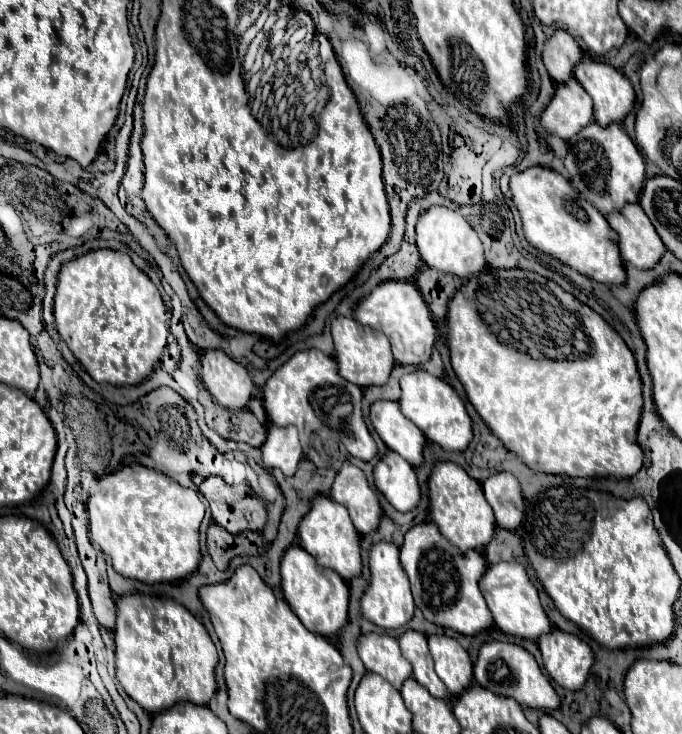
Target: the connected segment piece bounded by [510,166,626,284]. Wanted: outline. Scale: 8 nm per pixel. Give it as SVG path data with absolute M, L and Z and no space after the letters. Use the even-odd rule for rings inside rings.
M534 166L514 174L510 190L522 216L524 236L534 248L558 258L566 266L596 282L626 282L624 262L620 262L620 250L616 250L616 234L608 230L608 220L588 200L584 200L564 176L554 170Z

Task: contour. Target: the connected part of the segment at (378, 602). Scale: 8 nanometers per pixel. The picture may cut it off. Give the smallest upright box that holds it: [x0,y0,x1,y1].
[360,542,414,628]

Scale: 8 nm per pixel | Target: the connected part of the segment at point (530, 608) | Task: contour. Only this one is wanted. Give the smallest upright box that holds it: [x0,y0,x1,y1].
[480,562,552,640]

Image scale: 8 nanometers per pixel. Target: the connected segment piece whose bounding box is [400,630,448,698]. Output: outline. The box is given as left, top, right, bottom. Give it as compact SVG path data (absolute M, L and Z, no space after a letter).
M406 630L400 636L400 650L402 650L402 656L414 668L414 680L420 682L434 698L446 698L448 690L446 690L444 682L440 682L438 674L434 672L426 634L416 632L416 630Z

